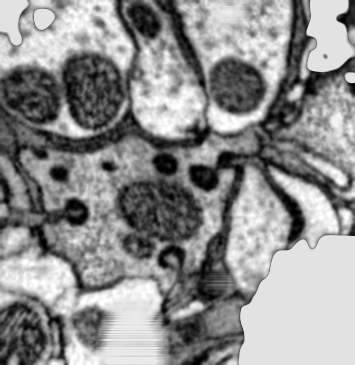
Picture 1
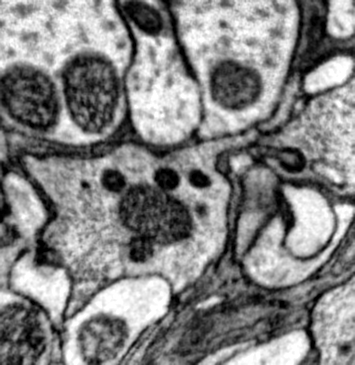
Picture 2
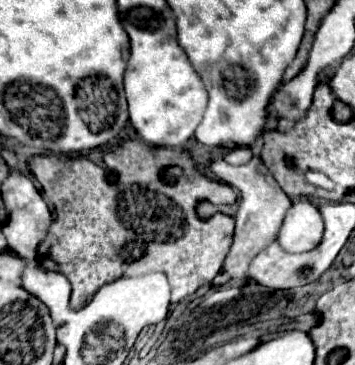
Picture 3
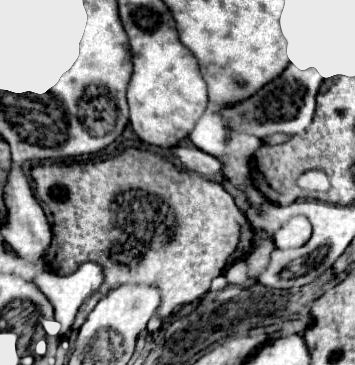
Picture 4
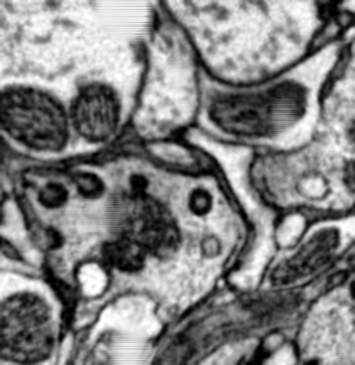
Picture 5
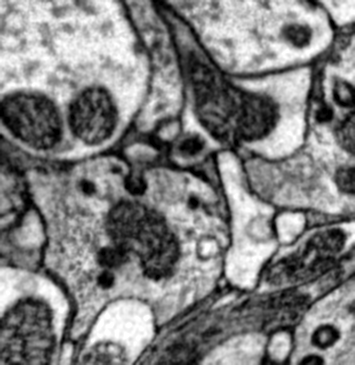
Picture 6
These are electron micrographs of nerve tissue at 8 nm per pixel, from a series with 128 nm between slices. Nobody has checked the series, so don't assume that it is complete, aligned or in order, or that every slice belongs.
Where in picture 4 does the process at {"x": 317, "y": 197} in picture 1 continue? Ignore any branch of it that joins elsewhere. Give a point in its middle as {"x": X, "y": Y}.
{"x": 296, "y": 233}

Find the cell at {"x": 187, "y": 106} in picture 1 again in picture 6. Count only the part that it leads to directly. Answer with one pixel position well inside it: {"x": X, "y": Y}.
{"x": 167, "y": 92}

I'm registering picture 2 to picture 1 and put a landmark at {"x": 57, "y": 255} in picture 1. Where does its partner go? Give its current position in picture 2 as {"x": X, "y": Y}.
{"x": 59, "y": 256}

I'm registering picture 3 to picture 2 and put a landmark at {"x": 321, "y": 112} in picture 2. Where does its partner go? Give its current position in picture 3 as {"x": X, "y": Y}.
{"x": 319, "y": 112}

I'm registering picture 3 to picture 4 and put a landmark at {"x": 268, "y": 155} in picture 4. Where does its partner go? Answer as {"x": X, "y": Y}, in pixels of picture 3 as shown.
{"x": 268, "y": 155}

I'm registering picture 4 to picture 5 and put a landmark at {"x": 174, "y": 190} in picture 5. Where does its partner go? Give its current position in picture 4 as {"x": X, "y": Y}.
{"x": 171, "y": 191}

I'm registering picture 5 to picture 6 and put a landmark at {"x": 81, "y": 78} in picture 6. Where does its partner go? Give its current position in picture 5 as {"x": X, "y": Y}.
{"x": 81, "y": 77}

